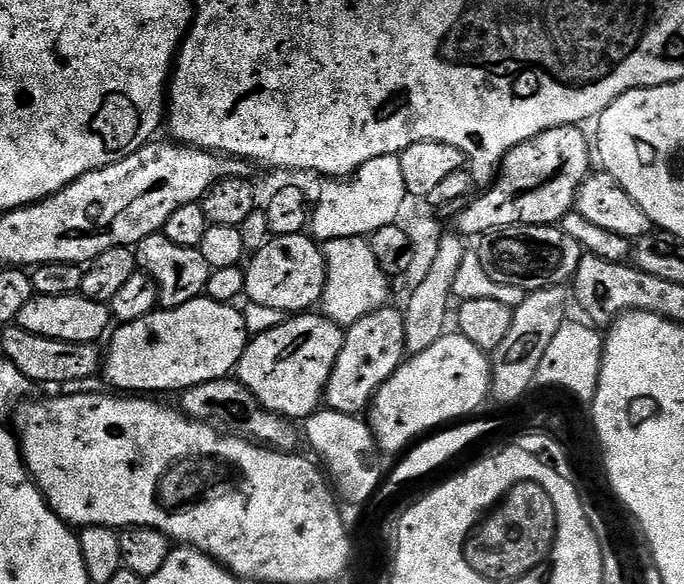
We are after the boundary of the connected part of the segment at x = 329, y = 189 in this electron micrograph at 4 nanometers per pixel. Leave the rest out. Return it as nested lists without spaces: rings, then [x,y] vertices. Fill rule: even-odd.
[[[399,156],[374,158],[347,178],[328,178],[320,188],[320,201],[310,212],[310,232],[317,241],[334,238],[371,238],[382,226],[394,224],[401,203],[408,195]]]

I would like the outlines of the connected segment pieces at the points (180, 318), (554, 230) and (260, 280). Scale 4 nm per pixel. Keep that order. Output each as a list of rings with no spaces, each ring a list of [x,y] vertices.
[[[211,298],[191,300],[171,310],[157,310],[138,318],[138,322],[120,324],[117,332],[111,333],[106,344],[106,359],[102,364],[102,376],[113,384],[120,394],[160,394],[156,392],[183,393],[185,388],[193,388],[202,382],[222,380],[231,377],[239,364],[250,333],[244,313],[231,303]]]
[[[525,224],[518,228],[503,228],[501,232],[493,232],[479,241],[478,251],[482,266],[494,282],[506,282],[506,286],[518,286],[526,294],[537,292],[543,288],[558,288],[568,283],[575,277],[578,262],[586,255],[583,248],[570,234],[566,234],[559,226],[546,224]]]
[[[311,235],[272,236],[267,244],[247,261],[245,271],[245,288],[243,295],[251,303],[266,306],[270,310],[282,310],[285,314],[304,314],[321,303],[324,299],[326,274],[328,266],[321,245]]]

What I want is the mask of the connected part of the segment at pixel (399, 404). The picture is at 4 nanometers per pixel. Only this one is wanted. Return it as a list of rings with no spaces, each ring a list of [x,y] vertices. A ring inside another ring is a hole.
[[[445,334],[438,338],[428,350],[416,355],[409,355],[405,359],[400,369],[377,390],[366,420],[376,436],[377,446],[381,453],[400,451],[403,453],[417,438],[423,437],[441,426],[463,421],[465,418],[479,413],[476,411],[483,406],[484,399],[486,401],[489,399],[491,390],[492,361],[489,353],[474,346],[474,342],[470,342],[470,338],[459,334],[453,334],[453,336]]]

